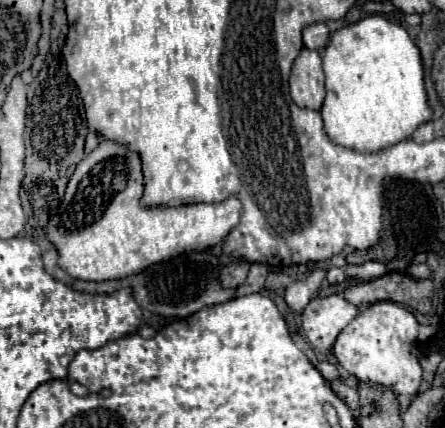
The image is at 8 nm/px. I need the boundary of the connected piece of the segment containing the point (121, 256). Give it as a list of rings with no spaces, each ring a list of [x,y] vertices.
[[[102,140],[96,150],[92,150],[74,170],[66,186],[64,200],[58,214],[44,226],[46,240],[58,250],[58,266],[78,280],[120,280],[146,270],[152,264],[166,262],[186,252],[198,252],[216,246],[240,220],[240,200],[234,196],[222,204],[192,204],[180,208],[142,208],[142,166],[138,154],[130,152],[122,144]]]

